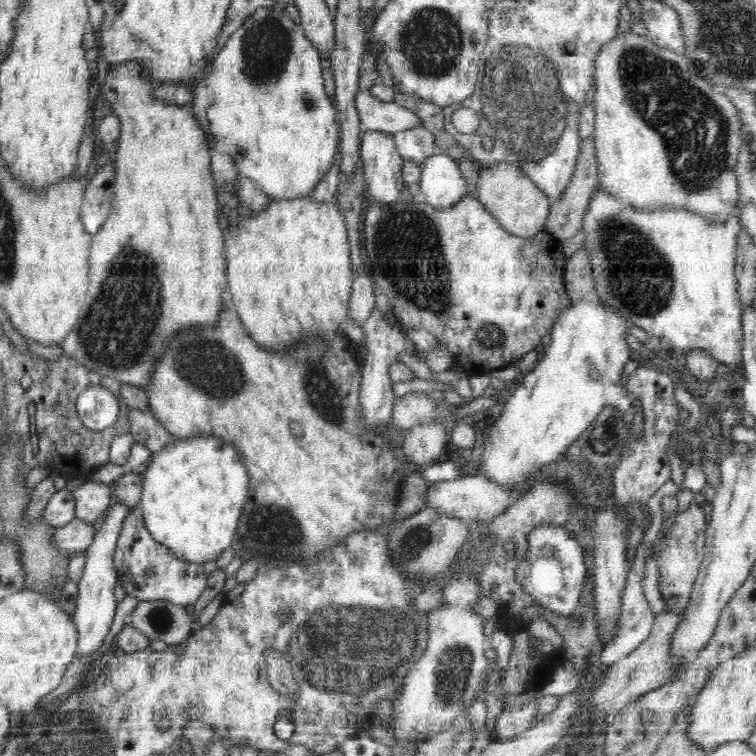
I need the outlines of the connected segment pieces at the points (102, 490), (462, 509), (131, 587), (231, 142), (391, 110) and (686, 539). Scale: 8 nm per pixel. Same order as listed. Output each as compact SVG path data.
M84 481L73 492L75 500L75 518L95 523L112 504L113 488L94 481Z
M464 473L458 478L438 481L428 488L425 495L425 506L435 508L440 514L450 518L471 520L472 522L486 522L504 512L518 497L518 492L500 488L499 484L484 478L479 473Z
M140 506L133 507L122 524L113 552L113 561L117 572L117 584L124 588L126 594L140 601L167 600L185 607L196 604L196 600L208 586L204 563L184 561L174 555L168 547L156 541L146 529Z
M268 7L268 12L254 12L229 36L230 40L217 52L211 70L208 90L210 100L208 103L208 122L211 133L214 135L213 147L220 154L227 154L235 164L237 171L242 177L253 180L254 183L268 196L274 199L297 199L312 192L319 180L331 168L332 163L338 162L338 147L340 140L339 123L337 122L337 110L332 105L332 100L324 91L324 78L322 78L322 66L320 65L320 52L310 43L302 28L289 18L280 14L278 7Z
M358 91L356 110L363 130L396 133L420 127L419 118L396 102L382 102L370 92Z
M692 501L685 512L676 515L671 536L657 555L659 572L657 583L662 600L666 604L665 612L683 611L688 606L693 584L699 571L699 564L705 556L708 517L708 506L706 504L697 505Z

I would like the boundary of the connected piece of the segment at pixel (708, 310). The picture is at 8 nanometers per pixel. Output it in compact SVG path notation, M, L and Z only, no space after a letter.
M606 189L594 191L590 206L582 220L584 248L590 253L594 288L590 296L617 312L632 326L647 331L653 340L666 336L678 352L706 350L725 365L742 360L743 304L735 276L737 239L742 229L740 215L734 210L724 222L711 222L700 214L684 208L656 208L643 210L625 206Z

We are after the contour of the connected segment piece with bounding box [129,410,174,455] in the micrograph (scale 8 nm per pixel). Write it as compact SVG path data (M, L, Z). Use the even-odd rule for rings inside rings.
M146 410L144 416L138 414L136 418L132 418L129 422L129 428L132 428L129 432L134 437L135 442L150 449L151 455L158 454L167 444L174 441L171 434L150 410Z

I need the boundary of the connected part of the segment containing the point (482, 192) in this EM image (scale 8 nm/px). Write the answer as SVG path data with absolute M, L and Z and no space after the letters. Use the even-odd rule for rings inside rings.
M495 162L483 167L479 171L477 195L486 211L512 235L528 238L545 231L552 202L516 165L510 162Z

